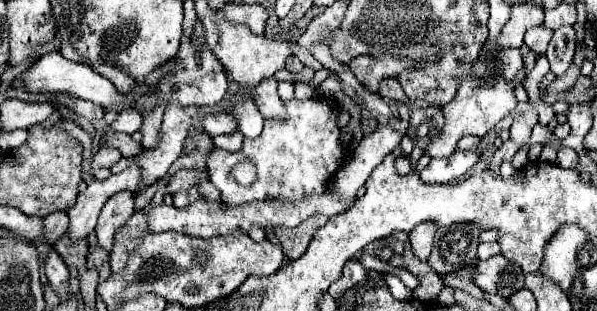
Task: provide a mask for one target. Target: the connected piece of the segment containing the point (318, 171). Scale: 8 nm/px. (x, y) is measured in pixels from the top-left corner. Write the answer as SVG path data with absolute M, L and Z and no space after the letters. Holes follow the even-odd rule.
M310 98L310 100L286 100L286 120L272 118L264 120L264 130L258 138L250 140L244 138L242 150L238 152L226 152L220 148L214 148L208 156L208 170L212 176L212 182L218 186L222 194L222 202L228 206L240 206L254 200L266 200L266 198L278 198L284 202L298 202L306 196L324 194L326 184L332 178L332 174L342 166L342 162L348 156L348 150L344 148L340 136L342 130L338 126L338 110L336 102L330 98ZM242 160L252 160L258 166L258 180L252 186L240 186L232 176L230 170Z

